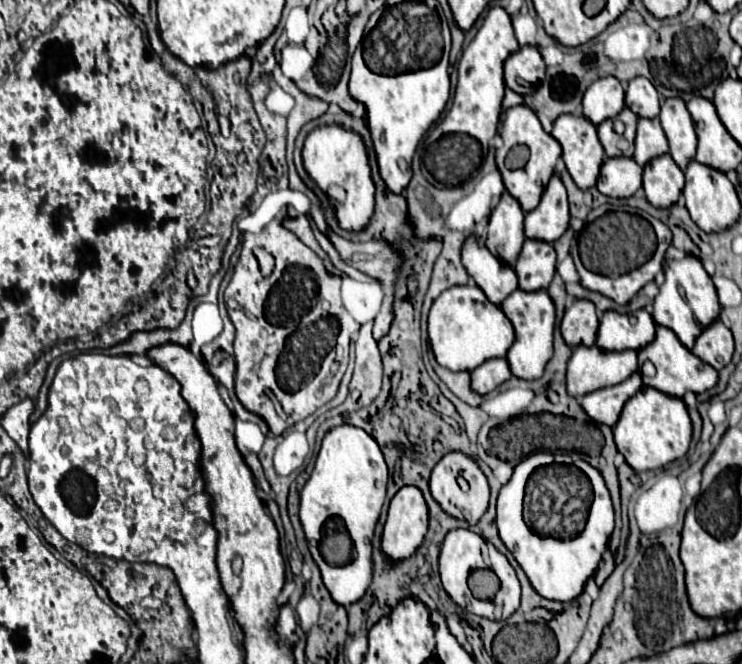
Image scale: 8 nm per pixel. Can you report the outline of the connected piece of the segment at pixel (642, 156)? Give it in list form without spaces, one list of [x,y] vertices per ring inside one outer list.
[[[638,119],[638,131],[636,131],[636,151],[634,161],[638,165],[646,165],[650,159],[668,153],[666,135],[662,131],[660,119]]]

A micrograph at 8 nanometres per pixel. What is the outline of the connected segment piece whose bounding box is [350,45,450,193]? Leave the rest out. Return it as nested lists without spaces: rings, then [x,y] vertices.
[[[362,45],[352,57],[352,77],[350,77],[350,95],[366,105],[368,127],[372,133],[380,175],[386,181],[392,193],[402,193],[406,175],[398,171],[400,157],[406,163],[412,161],[412,155],[430,129],[430,125],[442,115],[448,97],[450,97],[450,77],[448,77],[448,59],[442,59],[438,67],[430,71],[410,71],[410,75],[374,75],[366,63],[362,63]]]

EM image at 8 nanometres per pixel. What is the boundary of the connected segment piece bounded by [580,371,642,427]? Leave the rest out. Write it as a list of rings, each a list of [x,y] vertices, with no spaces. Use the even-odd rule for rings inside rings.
[[[636,371],[626,381],[614,387],[604,387],[602,391],[592,391],[590,395],[584,395],[580,399],[580,405],[596,423],[604,423],[612,427],[618,421],[624,403],[632,395],[636,395],[640,387],[642,387],[642,375]]]

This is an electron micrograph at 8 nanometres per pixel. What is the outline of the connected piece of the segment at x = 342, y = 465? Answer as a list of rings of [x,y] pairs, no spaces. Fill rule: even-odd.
[[[340,425],[328,431],[322,439],[316,465],[310,473],[310,479],[300,491],[300,521],[306,533],[308,549],[316,565],[320,567],[326,589],[330,591],[332,599],[342,607],[356,603],[372,583],[370,541],[386,497],[386,483],[388,467],[378,443],[364,429],[358,429],[354,425]],[[330,517],[340,517],[350,533],[342,527],[342,531],[330,531],[332,535],[324,535],[320,541],[320,527]],[[352,551],[356,553],[354,557]],[[344,563],[348,563],[348,567],[342,567]]]

